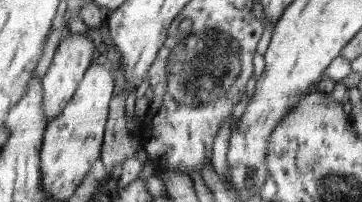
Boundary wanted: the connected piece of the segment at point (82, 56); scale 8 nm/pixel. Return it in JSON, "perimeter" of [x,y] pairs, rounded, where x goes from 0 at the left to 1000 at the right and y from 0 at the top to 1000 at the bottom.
{"perimeter":[[[243,153],[224,168],[188,158],[182,183],[163,203],[133,347],[116,386],[116,540],[127,569],[127,604],[144,599],[166,564],[177,520],[204,475],[221,401],[227,396],[243,327],[260,297],[260,203],[243,178]]]}

